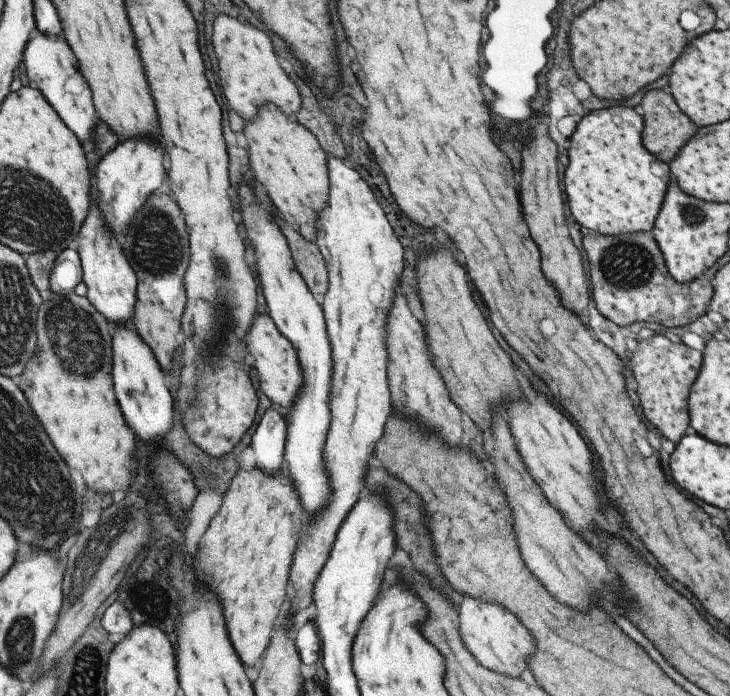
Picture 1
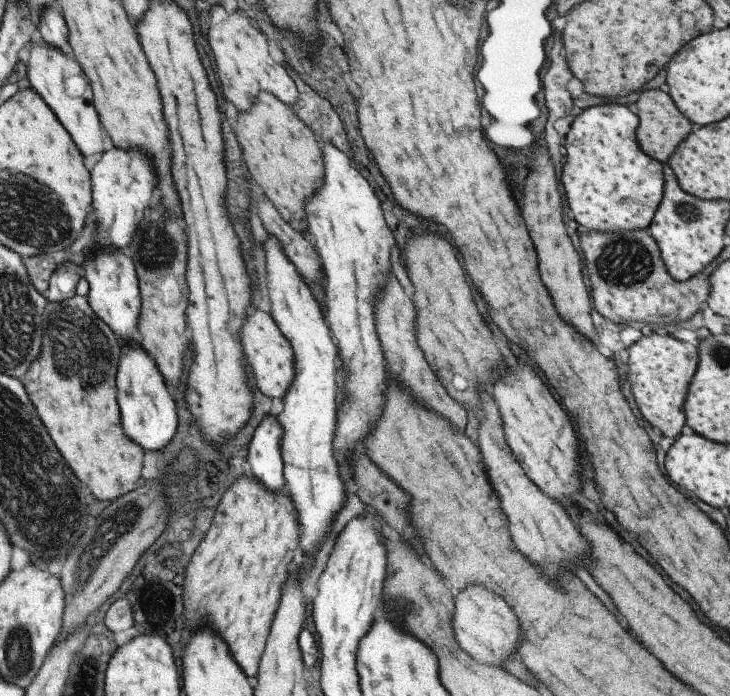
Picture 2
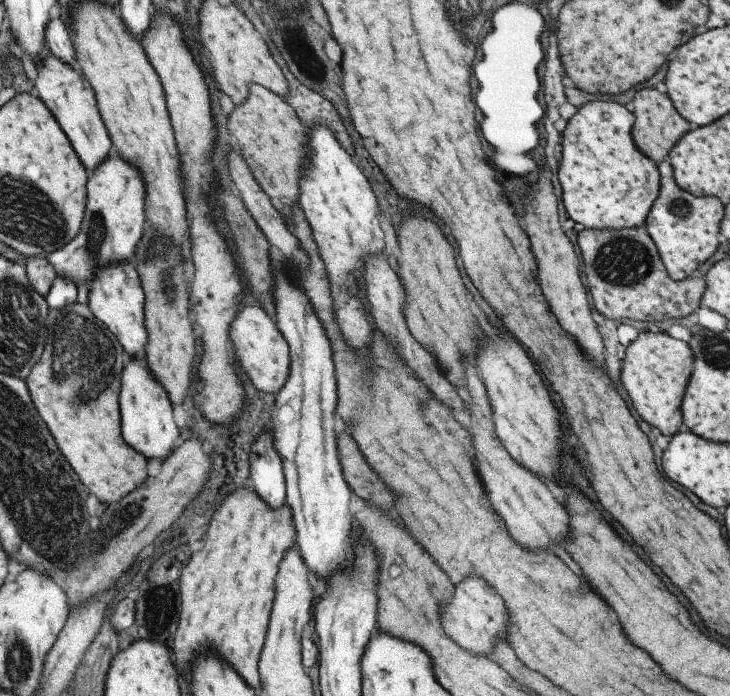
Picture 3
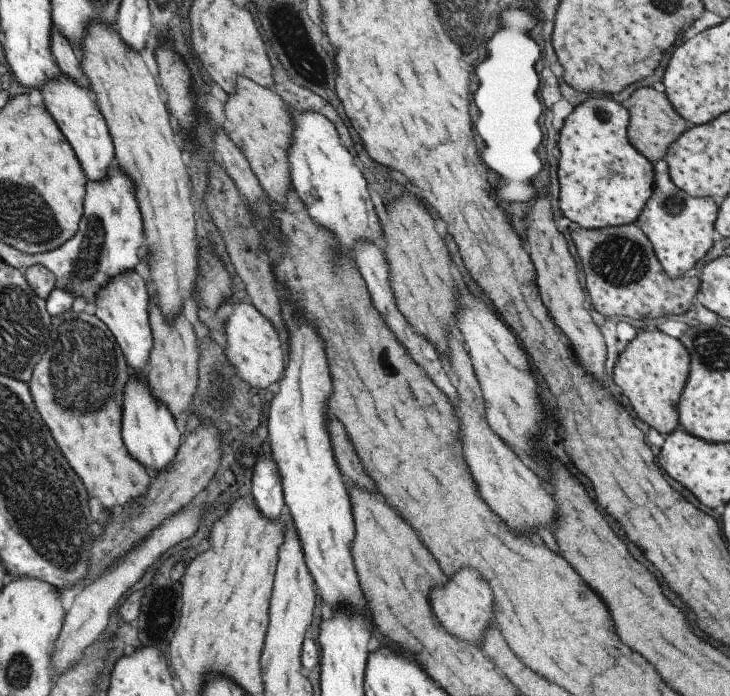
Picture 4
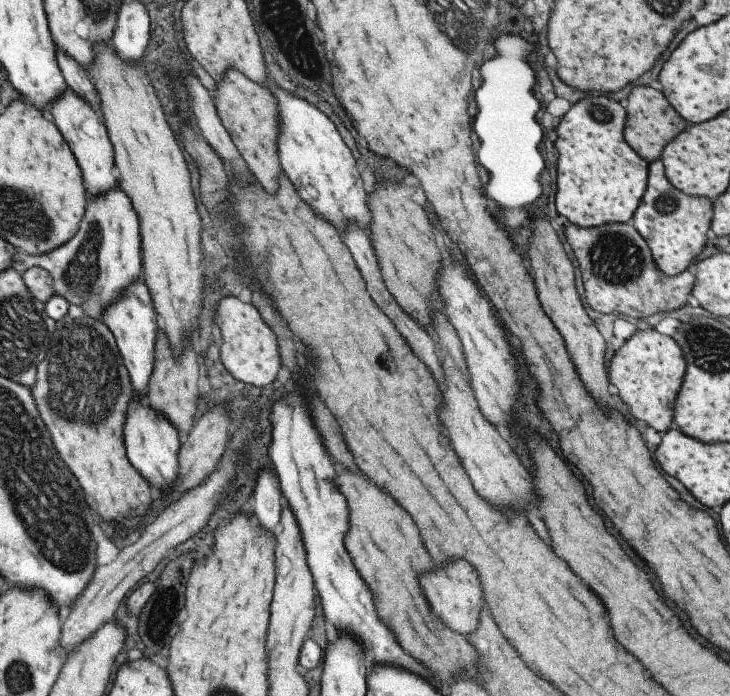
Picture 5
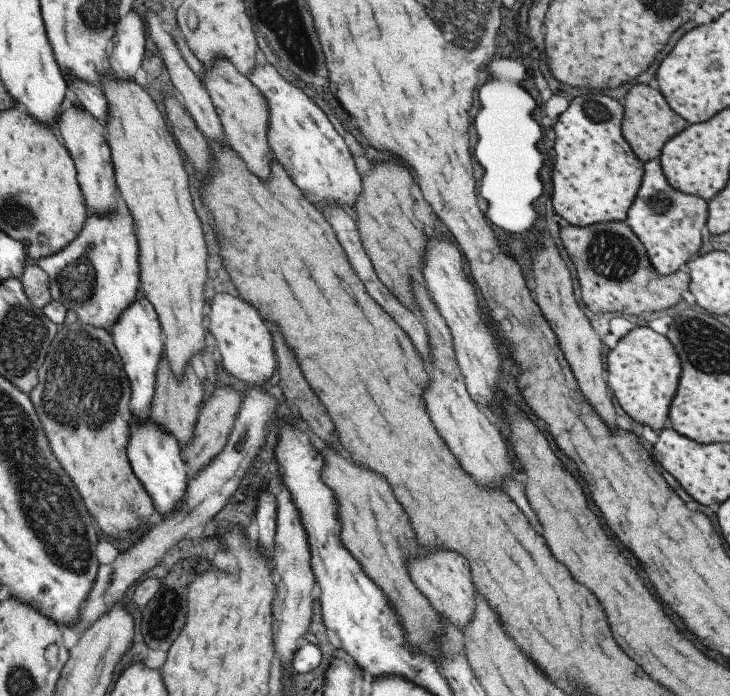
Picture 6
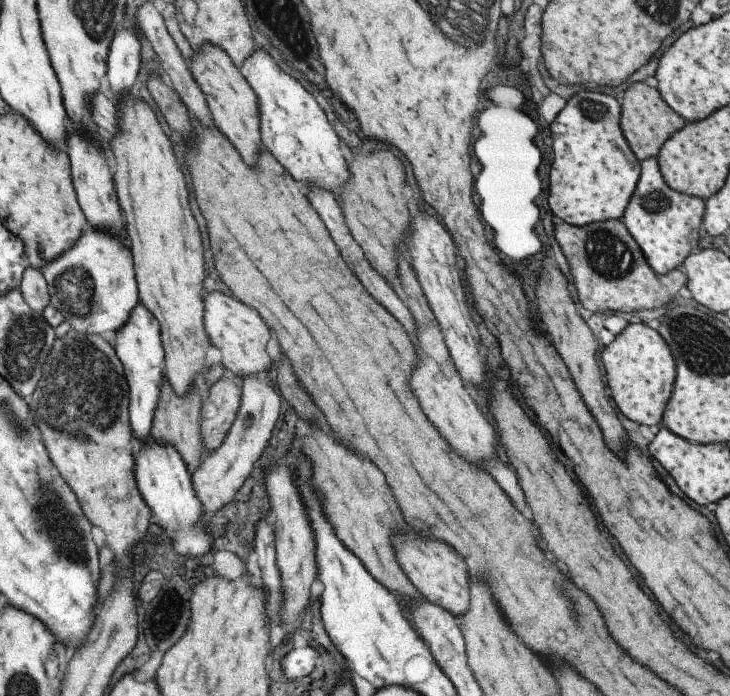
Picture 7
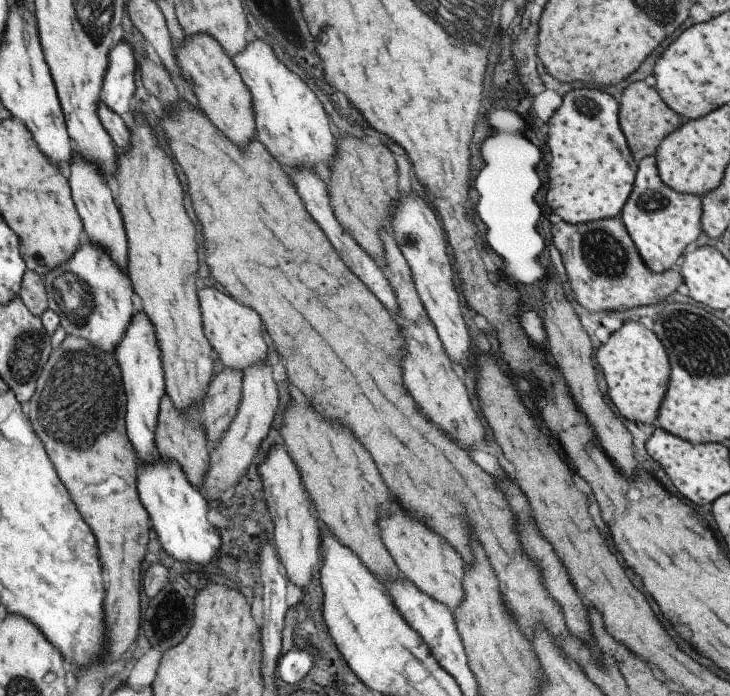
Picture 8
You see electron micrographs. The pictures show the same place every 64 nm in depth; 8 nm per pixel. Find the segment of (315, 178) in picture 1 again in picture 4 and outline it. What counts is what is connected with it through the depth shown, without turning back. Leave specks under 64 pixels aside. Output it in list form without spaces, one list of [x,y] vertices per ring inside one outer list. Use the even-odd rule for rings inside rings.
[[[245,77],[236,78],[236,88],[231,95],[227,95],[225,106],[217,106],[216,114],[222,119],[222,130],[230,141],[243,153],[247,159],[250,169],[258,180],[265,194],[269,196],[271,203],[282,205],[286,200],[286,194],[290,188],[290,176],[288,174],[288,148],[292,139],[292,114],[287,104],[280,99],[278,94],[271,92],[261,85],[255,84],[252,80]]]

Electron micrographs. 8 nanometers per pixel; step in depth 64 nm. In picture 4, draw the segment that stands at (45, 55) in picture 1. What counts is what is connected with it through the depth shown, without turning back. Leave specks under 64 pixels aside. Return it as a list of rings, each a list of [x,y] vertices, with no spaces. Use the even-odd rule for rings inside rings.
[[[59,72],[54,79],[49,79],[39,92],[44,108],[52,116],[57,128],[72,148],[86,180],[101,180],[106,175],[106,168],[115,166],[116,162],[110,134],[105,128],[99,109],[91,100],[93,98],[90,95],[91,90],[72,81],[72,78],[65,73]]]

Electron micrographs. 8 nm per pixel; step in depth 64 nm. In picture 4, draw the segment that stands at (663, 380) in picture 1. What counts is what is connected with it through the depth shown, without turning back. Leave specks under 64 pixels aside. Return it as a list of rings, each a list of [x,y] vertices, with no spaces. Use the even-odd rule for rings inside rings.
[[[649,328],[635,334],[635,338],[627,343],[613,366],[613,382],[621,394],[629,399],[629,404],[637,417],[641,418],[645,424],[655,428],[657,432],[668,435],[674,431],[673,428],[678,423],[678,413],[676,405],[679,401],[679,394],[684,388],[689,369],[689,356],[687,350],[678,339],[662,334],[656,328]]]

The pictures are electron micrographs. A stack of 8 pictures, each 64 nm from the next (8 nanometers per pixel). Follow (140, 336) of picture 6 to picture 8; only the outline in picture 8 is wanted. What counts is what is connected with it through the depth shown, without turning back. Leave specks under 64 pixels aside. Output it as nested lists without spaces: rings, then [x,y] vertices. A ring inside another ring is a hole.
[[[136,310],[132,314],[125,332],[111,354],[118,364],[126,396],[124,427],[127,438],[132,444],[139,466],[143,463],[152,463],[157,458],[154,448],[154,430],[158,402],[164,395],[164,376],[154,328],[144,311]]]

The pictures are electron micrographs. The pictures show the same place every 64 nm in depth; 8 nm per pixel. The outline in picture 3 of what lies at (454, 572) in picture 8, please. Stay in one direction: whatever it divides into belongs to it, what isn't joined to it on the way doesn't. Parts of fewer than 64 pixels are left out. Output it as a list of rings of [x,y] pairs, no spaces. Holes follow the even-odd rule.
[[[465,578],[461,584],[455,586],[453,596],[440,607],[440,623],[442,629],[451,640],[455,641],[463,650],[478,657],[489,657],[496,641],[505,642],[505,626],[507,626],[507,612],[503,608],[503,600],[499,600],[497,592],[487,586],[481,578]]]

